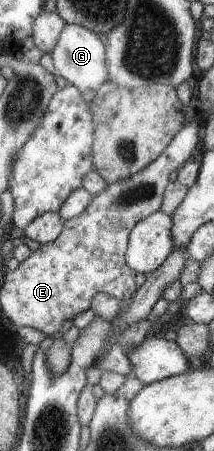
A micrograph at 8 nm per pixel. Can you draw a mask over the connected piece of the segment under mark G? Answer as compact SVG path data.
M71 24L62 27L56 44L49 52L55 73L62 76L70 85L77 86L80 91L95 90L108 80L104 53L103 42L98 39L95 32Z

